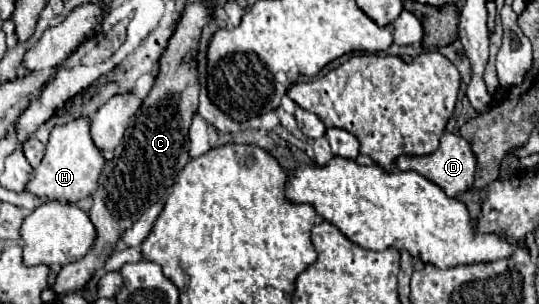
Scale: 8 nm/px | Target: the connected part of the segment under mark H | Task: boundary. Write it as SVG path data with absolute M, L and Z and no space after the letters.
M76 118L64 126L52 128L50 140L46 144L46 154L40 166L34 170L34 178L28 182L26 190L42 198L74 204L98 188L98 178L104 168L104 162L106 160L100 148L92 142L92 136L90 136L90 120Z

